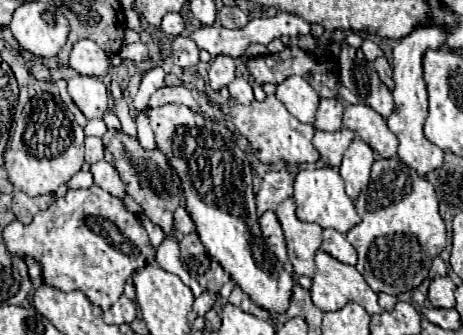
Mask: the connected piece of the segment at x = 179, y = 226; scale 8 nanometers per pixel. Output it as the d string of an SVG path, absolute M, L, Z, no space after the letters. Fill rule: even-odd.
M178 207L178 209L174 211L174 229L176 229L178 233L182 233L182 235L188 235L188 233L196 231L194 221L190 219L190 215L188 215L188 211L186 211L184 207Z

